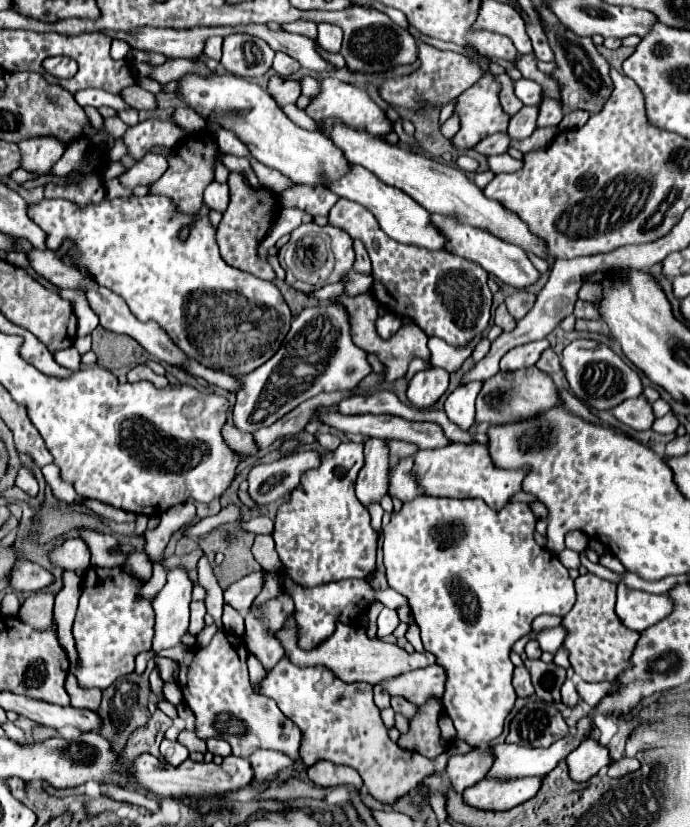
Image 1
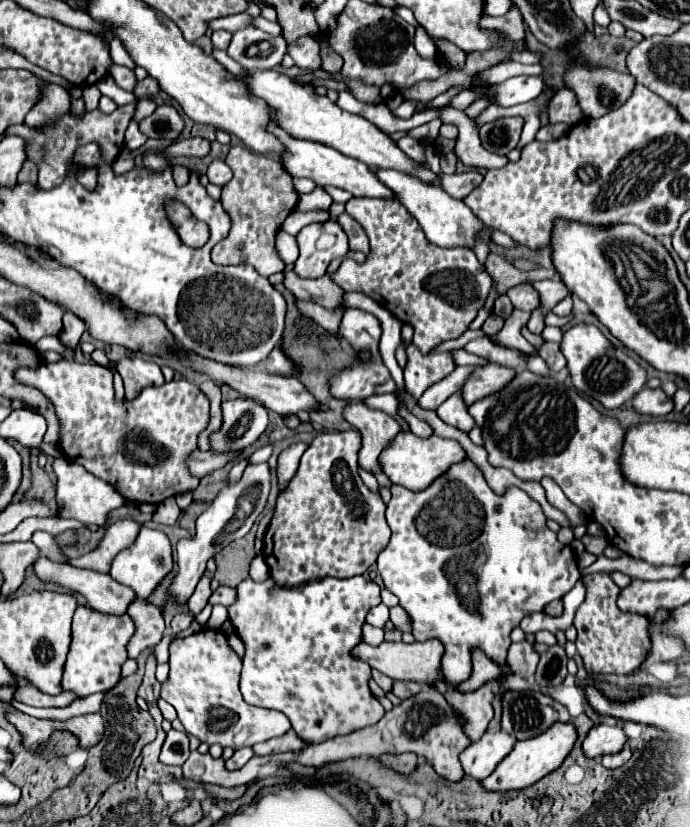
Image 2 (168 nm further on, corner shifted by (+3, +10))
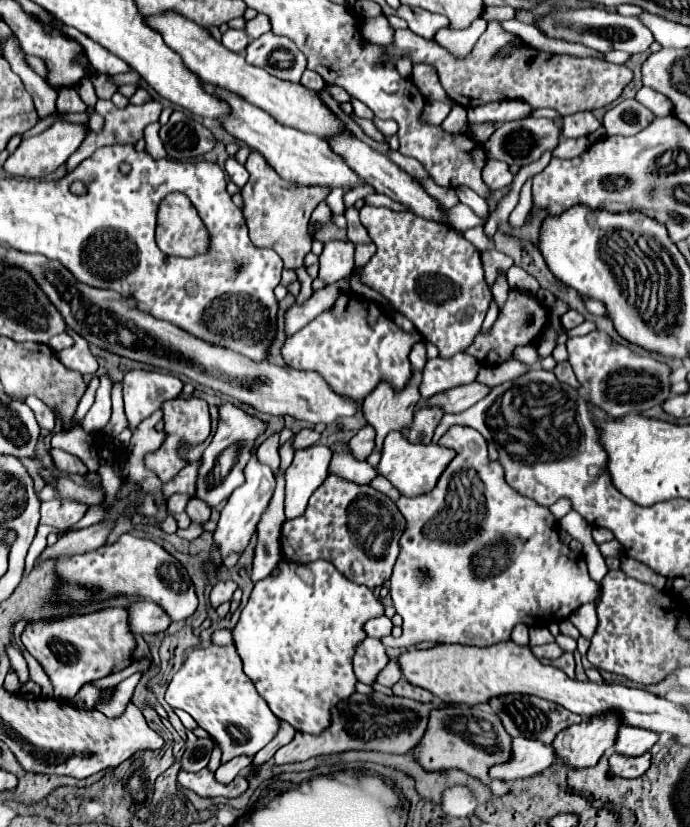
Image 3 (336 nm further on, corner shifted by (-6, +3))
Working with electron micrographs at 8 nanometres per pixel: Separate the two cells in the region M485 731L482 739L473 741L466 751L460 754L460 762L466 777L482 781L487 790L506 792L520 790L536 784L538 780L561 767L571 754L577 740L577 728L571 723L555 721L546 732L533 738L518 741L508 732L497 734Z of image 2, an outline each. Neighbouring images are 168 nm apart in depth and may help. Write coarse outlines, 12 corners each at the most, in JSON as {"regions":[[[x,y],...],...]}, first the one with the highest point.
{"regions":[[[555,721],[517,741],[488,778],[487,790],[536,784],[561,767],[577,728]],[[485,731],[460,754],[466,777],[483,781],[518,740]]]}

